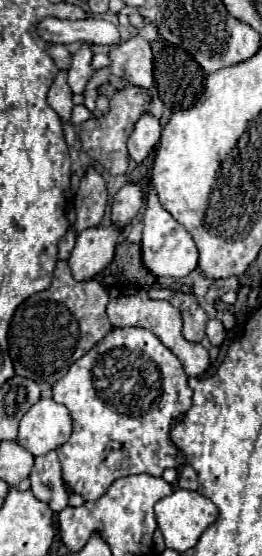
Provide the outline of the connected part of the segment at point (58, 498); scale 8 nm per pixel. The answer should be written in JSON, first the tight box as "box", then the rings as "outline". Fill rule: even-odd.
{"box":[30,452,68,512],"outline":[[[48,452],[46,456],[36,456],[34,468],[30,472],[30,490],[32,494],[48,504],[54,512],[60,512],[68,506],[68,492],[62,480],[60,462],[56,452]]]}

